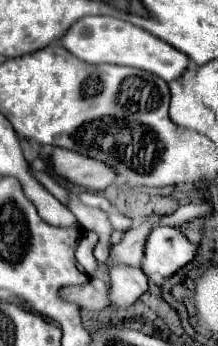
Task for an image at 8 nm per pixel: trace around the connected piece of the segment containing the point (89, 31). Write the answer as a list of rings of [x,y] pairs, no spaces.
[[[85,16],[77,20],[61,38],[59,44],[67,48],[73,56],[89,64],[119,64],[119,66],[133,66],[147,72],[157,74],[159,78],[173,80],[179,78],[187,68],[187,56],[173,48],[171,44],[159,40],[157,36],[141,30],[125,20],[113,16]]]

